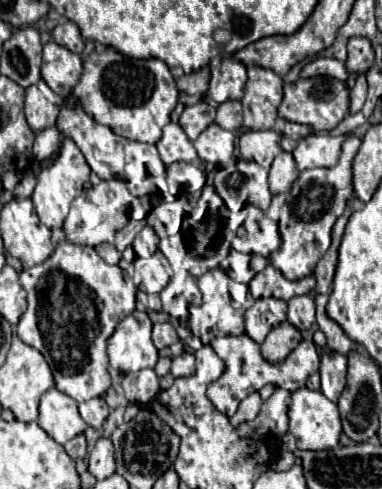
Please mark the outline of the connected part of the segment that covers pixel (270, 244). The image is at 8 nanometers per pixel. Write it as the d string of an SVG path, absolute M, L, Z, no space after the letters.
M245 206L245 210L247 210L247 216L241 224L245 234L241 238L235 236L237 240L233 240L233 248L243 254L259 254L267 258L281 244L277 224L265 218L263 212L259 214L251 212L251 206Z

